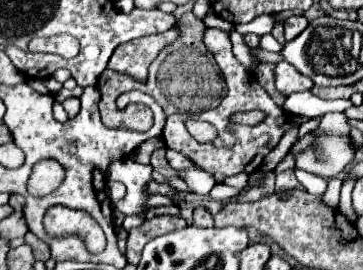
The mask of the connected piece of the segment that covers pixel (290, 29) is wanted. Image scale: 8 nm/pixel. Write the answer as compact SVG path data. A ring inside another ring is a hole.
M289 16L285 20L285 40L289 42L289 40L297 38L297 34L301 34L301 30L305 30L307 24L309 22L307 22L305 16Z

